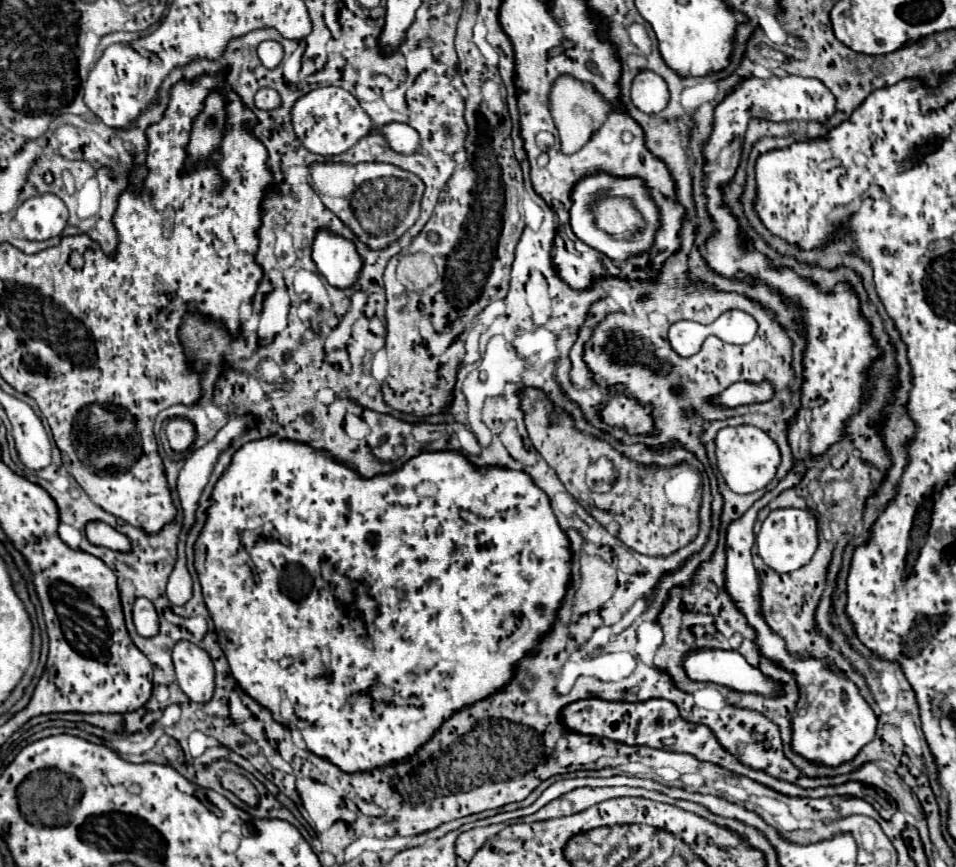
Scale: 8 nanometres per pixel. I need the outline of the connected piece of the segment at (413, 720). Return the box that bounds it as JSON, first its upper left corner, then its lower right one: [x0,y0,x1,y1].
[195,435,573,773]

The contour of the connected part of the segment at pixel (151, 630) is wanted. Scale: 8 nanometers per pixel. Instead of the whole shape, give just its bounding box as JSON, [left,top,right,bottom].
[133,597,159,637]

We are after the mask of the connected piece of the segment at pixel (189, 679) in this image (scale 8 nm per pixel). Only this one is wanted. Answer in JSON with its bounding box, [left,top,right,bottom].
[173,641,215,703]

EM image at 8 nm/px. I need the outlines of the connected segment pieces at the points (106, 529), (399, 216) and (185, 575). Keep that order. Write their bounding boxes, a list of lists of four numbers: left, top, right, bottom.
[[87,521,131,553],[321,163,423,249],[167,539,191,605]]

